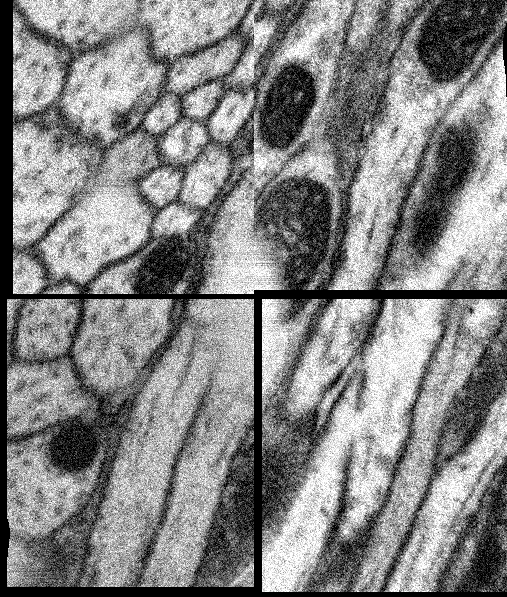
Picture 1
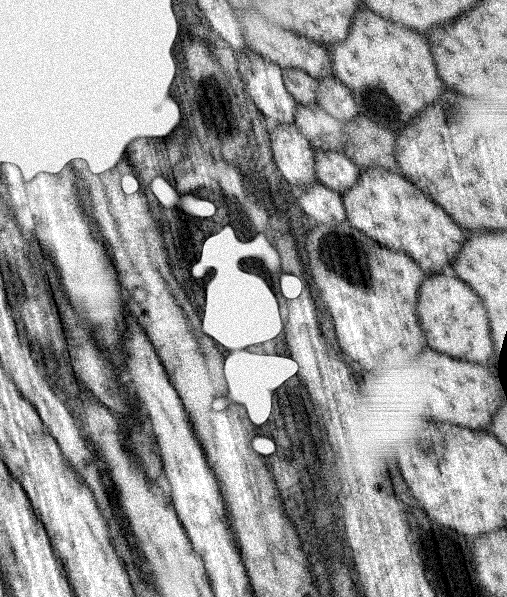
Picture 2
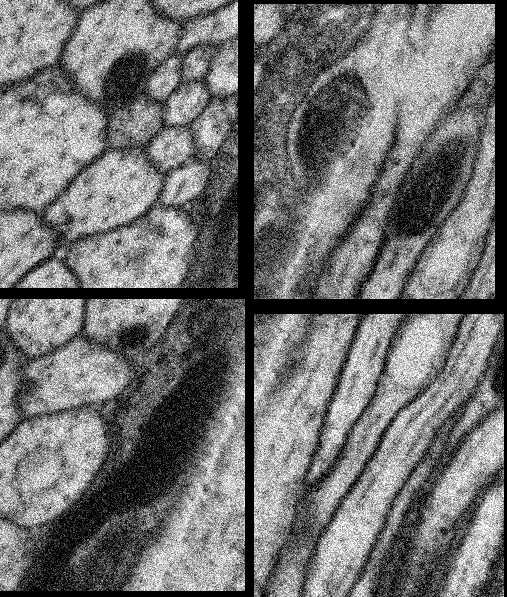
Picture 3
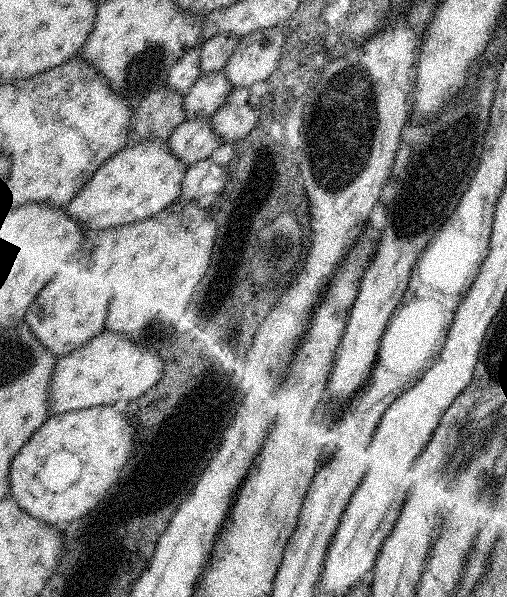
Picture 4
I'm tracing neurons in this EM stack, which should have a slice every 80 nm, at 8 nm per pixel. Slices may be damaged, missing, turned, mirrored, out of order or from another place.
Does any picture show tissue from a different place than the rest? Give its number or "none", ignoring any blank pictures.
none

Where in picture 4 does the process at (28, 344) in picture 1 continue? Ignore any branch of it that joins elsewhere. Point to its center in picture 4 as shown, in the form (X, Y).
(72, 310)

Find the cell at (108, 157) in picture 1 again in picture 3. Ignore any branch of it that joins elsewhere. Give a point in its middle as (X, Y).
(134, 126)

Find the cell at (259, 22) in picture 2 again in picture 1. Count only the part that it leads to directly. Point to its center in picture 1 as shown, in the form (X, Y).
(186, 72)

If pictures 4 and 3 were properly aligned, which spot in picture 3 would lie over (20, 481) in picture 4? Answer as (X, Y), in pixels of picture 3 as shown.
(1, 478)

